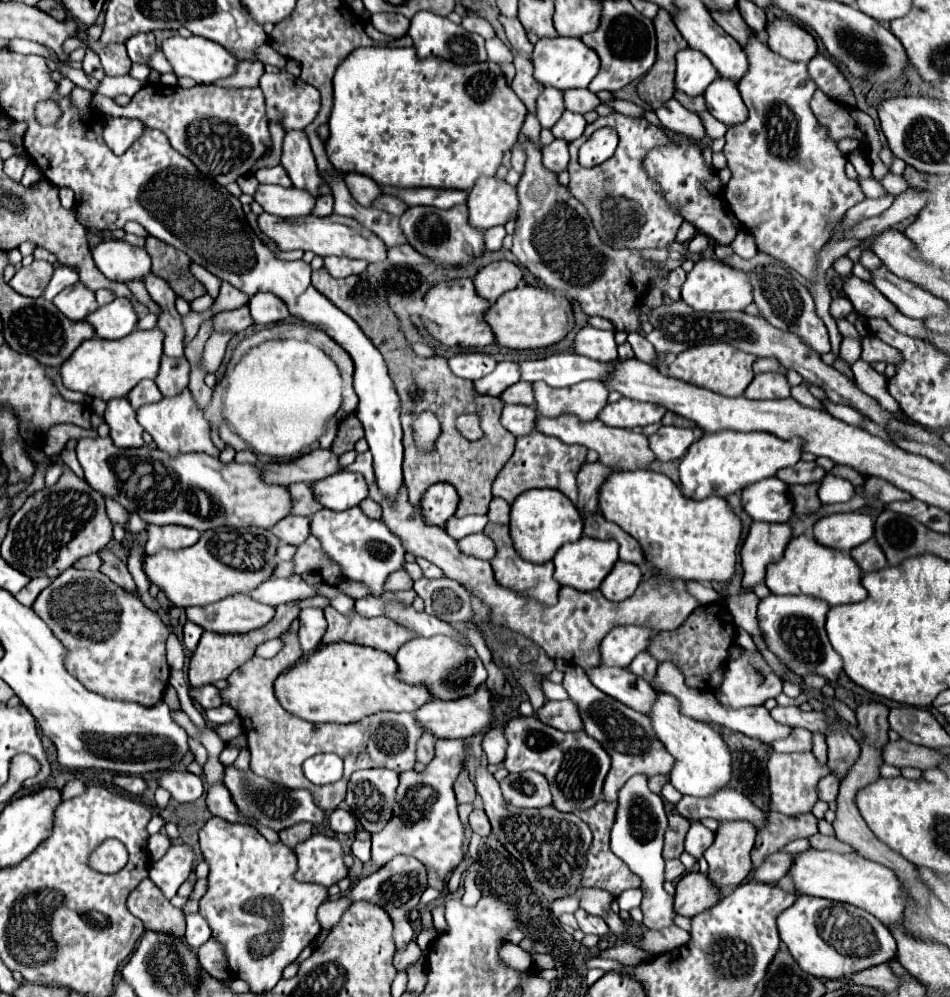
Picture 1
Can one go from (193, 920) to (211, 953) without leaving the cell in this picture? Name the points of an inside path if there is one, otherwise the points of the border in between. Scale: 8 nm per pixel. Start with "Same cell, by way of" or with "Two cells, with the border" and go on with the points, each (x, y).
Two cells, with the border (196, 952), (197, 949), (201, 947), (201, 945), (204, 945), (205, 943), (207, 943), (207, 941), (209, 941), (209, 939), (212, 938)

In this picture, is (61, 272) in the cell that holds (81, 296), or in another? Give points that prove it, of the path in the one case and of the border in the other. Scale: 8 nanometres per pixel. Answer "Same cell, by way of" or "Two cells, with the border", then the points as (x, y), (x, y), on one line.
Two cells, with the border (52, 301), (65, 287), (73, 285), (73, 283), (79, 282)

